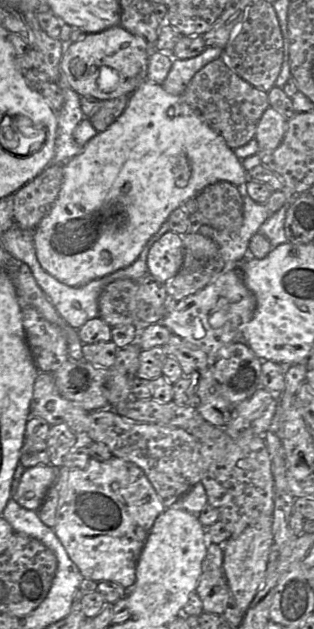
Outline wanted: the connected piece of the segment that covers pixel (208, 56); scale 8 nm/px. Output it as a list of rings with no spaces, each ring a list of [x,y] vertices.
[[[206,47],[196,57],[189,59],[173,58],[171,69],[162,86],[172,95],[181,96],[193,76],[209,62],[223,56],[223,49],[219,47]]]

